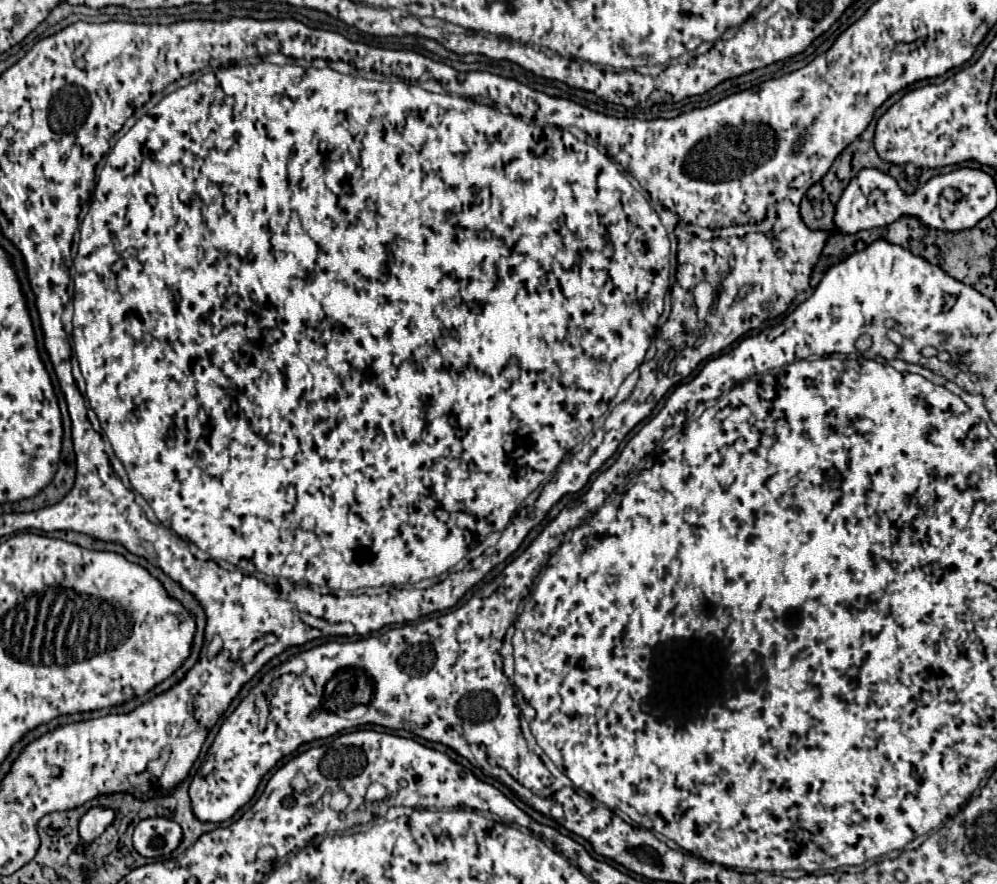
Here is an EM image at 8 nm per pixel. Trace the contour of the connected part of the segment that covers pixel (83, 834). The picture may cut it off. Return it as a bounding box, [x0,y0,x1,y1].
[79,809,113,845]

